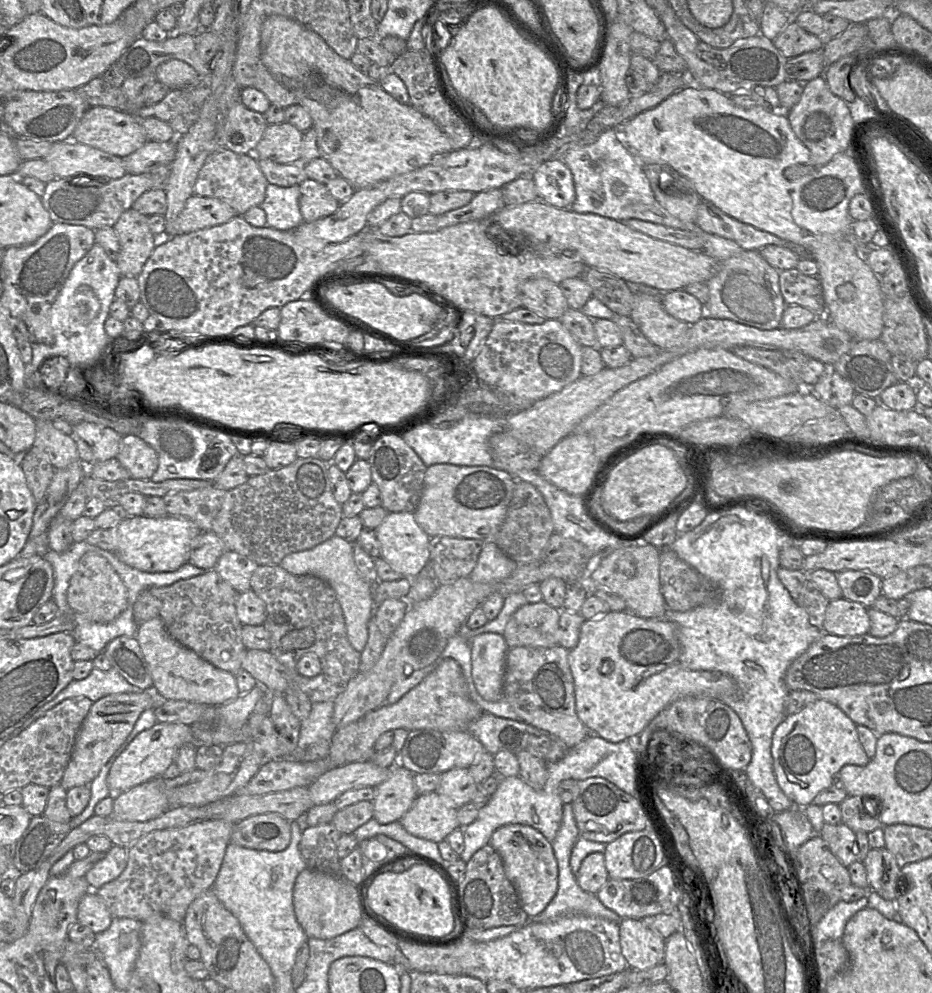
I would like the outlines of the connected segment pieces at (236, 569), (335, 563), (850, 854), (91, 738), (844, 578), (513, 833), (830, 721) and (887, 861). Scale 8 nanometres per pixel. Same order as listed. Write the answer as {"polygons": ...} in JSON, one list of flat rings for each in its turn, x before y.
{"polygons":[[[227,550,218,559,215,570,237,593,251,589,251,576,259,565,238,552]],[[333,535,314,548,286,555,279,566,293,575,316,576,332,587,343,611,347,638,353,648,361,654,368,638,368,621,375,608,372,599,373,586,358,574,353,558,352,544,337,535]],[[824,823,819,835,828,844,834,856,845,867,858,860,856,834,844,823]],[[150,689,107,695,93,702,76,736,70,761,60,782,61,786,66,790,89,786,129,736,140,714,147,709,160,707,166,701,159,692]],[[844,570,837,575,843,598,870,608,881,596,882,579,874,574,856,570]],[[506,824,492,833,489,845,500,855,505,875,514,886,523,910,529,917,539,915,558,888,558,866,551,842,531,826]],[[822,699,778,725,772,735,771,755,780,789,796,807,802,808,838,779,843,766,864,766,870,761,859,740,857,725,840,708]],[[885,847,870,848,863,864,870,891,895,902,899,896,901,869,894,856]]]}

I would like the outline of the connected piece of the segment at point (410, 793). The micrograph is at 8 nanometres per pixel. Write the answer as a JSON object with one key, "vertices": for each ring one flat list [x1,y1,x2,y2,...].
{"vertices":[[398,762,389,777,375,787,373,818,380,824,399,821,418,797,414,773]]}

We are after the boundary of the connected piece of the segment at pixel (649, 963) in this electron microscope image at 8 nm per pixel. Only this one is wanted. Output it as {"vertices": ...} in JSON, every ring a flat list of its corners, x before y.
{"vertices":[[626,918,619,923,620,947,632,970,646,970,663,962,665,941,645,927,641,920]]}

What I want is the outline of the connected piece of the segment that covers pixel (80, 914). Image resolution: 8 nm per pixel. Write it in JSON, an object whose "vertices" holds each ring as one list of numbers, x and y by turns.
{"vertices":[[94,890,81,898,77,911,78,922,99,934,110,927,112,920,113,916,104,900]]}

